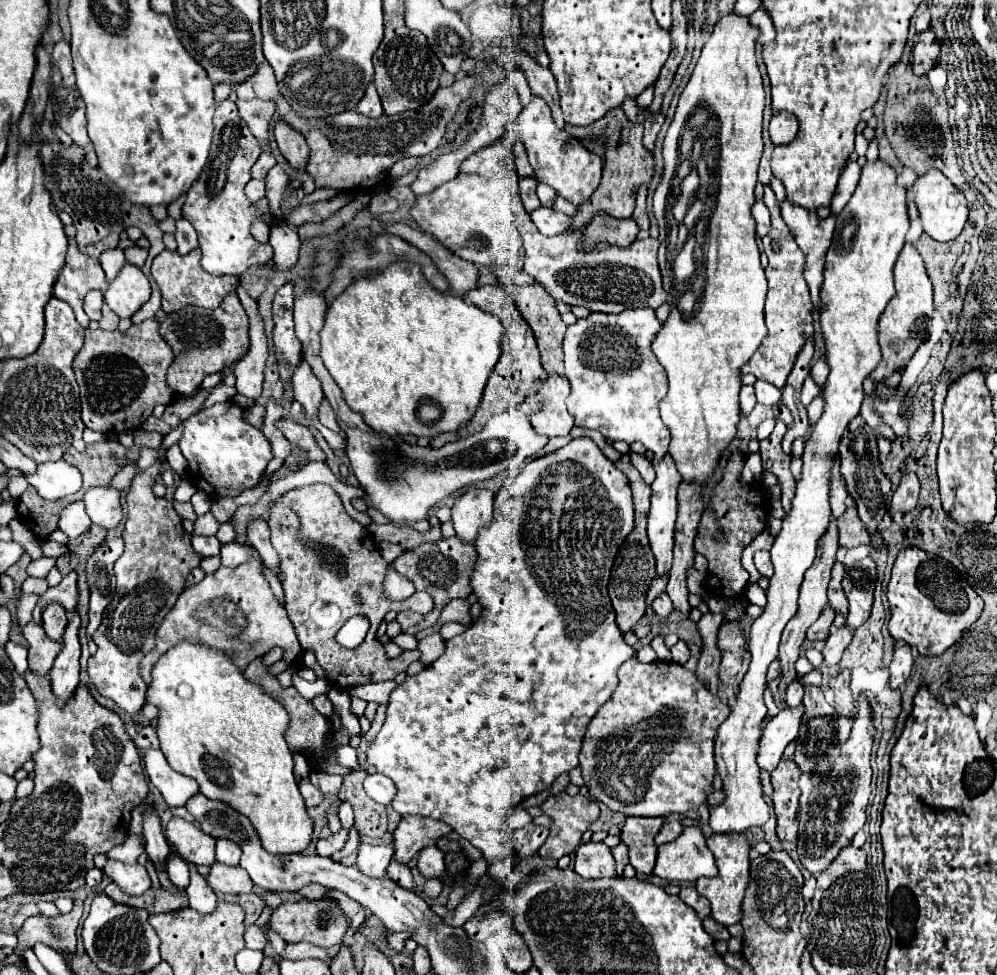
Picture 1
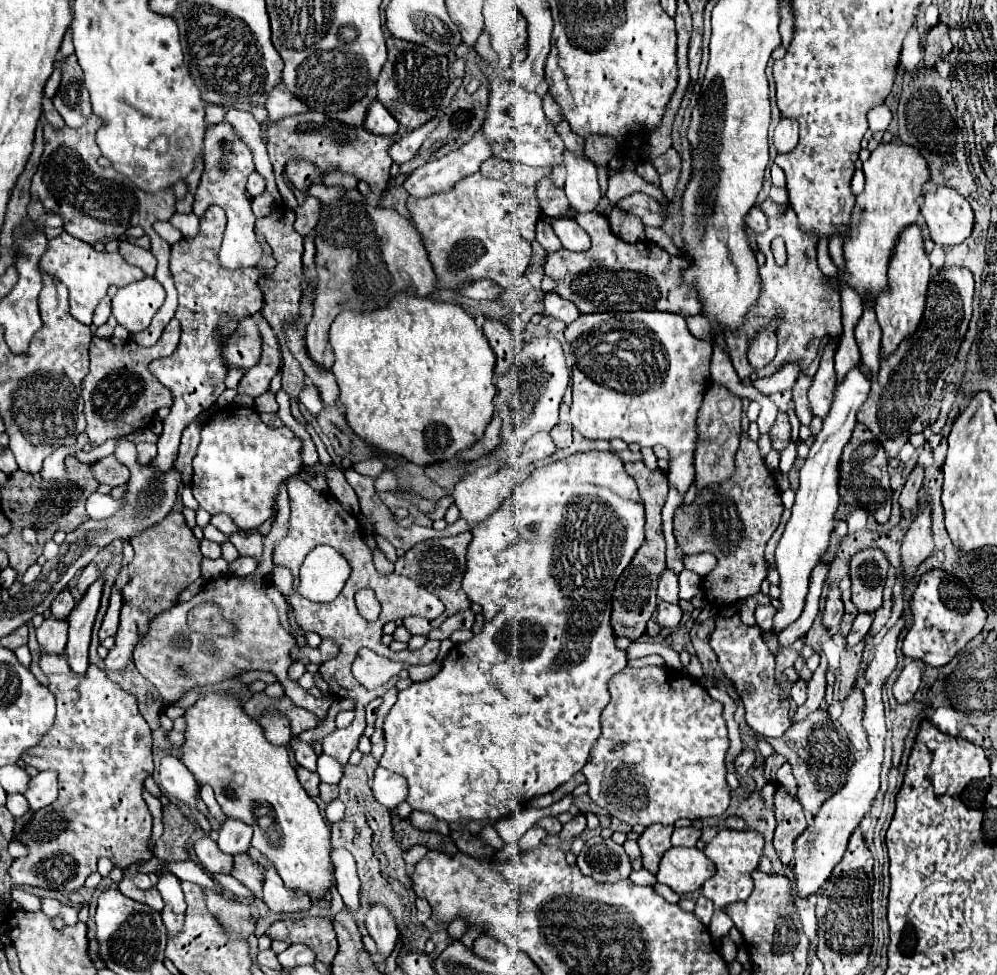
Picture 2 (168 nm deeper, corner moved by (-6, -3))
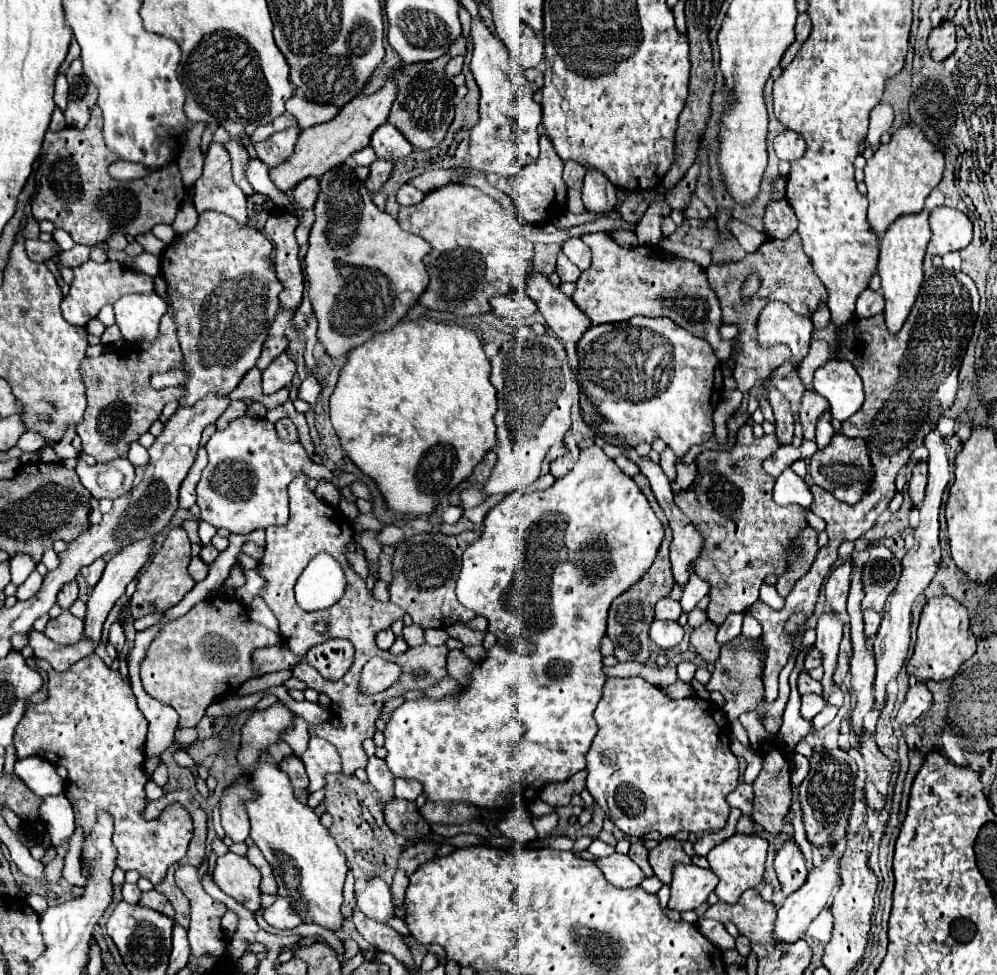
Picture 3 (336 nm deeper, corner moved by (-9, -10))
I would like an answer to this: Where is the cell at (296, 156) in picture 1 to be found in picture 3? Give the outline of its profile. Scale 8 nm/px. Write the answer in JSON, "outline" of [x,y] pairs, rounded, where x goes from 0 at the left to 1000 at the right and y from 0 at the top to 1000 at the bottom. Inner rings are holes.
{"outline":[[[305,183],[295,193],[295,205],[305,215],[313,215],[315,213],[319,199],[321,199],[321,185],[319,183]]]}

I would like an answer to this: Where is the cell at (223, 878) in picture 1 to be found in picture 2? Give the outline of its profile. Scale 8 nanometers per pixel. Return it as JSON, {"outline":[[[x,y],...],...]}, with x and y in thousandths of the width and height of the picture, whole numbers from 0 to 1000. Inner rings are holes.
{"outline":[[[240,875],[236,879],[236,889],[234,889],[234,899],[240,902],[246,910],[250,910],[258,920],[262,920],[262,910],[264,910],[264,891],[258,887],[250,875]]]}

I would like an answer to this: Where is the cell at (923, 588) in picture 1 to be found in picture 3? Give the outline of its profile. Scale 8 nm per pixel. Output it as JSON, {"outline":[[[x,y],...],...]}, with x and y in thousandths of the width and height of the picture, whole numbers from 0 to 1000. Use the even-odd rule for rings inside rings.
{"outline":[[[951,609],[937,611],[935,615],[929,617],[925,626],[921,656],[917,663],[917,671],[909,681],[909,687],[921,697],[949,697],[955,695],[977,669],[979,669],[979,654],[973,646],[971,624]]]}

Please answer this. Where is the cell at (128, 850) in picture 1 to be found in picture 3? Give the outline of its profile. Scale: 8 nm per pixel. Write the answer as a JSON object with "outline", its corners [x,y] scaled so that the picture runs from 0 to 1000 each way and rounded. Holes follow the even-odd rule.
{"outline":[[[76,846],[70,858],[69,871],[64,880],[63,901],[71,908],[83,910],[87,902],[81,896],[80,878],[84,864],[82,849]]]}

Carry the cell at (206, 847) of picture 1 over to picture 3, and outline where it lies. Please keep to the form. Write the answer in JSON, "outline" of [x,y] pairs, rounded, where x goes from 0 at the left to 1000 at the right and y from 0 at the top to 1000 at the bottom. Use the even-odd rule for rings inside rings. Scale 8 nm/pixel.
{"outline":[[[233,874],[221,878],[215,890],[215,905],[251,935],[261,933],[261,894],[245,878]]]}

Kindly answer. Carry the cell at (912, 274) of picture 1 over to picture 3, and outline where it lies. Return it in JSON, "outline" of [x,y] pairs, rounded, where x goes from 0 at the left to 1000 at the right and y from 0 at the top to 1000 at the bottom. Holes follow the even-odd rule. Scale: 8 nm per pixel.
{"outline":[[[925,215],[917,222],[905,222],[903,226],[899,226],[895,234],[891,234],[891,238],[887,240],[887,246],[883,246],[883,263],[881,263],[881,281],[885,285],[883,299],[887,302],[889,308],[889,318],[887,318],[889,334],[891,341],[895,343],[903,341],[905,332],[909,330],[919,310],[921,297],[927,287],[925,271],[933,244],[935,244],[935,236],[931,230],[931,215]]]}

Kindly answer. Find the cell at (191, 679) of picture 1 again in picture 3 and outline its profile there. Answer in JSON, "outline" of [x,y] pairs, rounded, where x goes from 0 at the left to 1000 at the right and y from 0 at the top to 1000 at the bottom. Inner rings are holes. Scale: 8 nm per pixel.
{"outline":[[[259,779],[251,792],[251,808],[257,812],[255,821],[247,821],[247,835],[253,845],[251,859],[273,888],[279,905],[279,917],[289,921],[305,946],[315,946],[337,954],[343,948],[341,927],[343,909],[347,903],[347,880],[339,872],[329,849],[321,845],[319,835],[297,818],[295,806],[279,784]]]}

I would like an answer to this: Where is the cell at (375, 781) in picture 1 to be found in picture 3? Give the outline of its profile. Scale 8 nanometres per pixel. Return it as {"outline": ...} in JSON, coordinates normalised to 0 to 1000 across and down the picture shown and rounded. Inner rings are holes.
{"outline":[[[397,798],[395,800],[395,818],[405,818],[409,823],[415,823],[423,814],[423,804],[417,800],[405,800]]]}

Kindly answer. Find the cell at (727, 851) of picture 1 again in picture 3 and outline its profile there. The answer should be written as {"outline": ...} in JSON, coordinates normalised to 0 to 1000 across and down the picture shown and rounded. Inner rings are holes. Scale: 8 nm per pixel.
{"outline":[[[736,855],[718,870],[714,870],[708,880],[712,884],[712,892],[720,898],[720,909],[716,913],[720,923],[728,927],[738,927],[744,915],[748,915],[750,911],[758,911],[764,905],[768,876],[770,876],[770,862],[758,855]]]}

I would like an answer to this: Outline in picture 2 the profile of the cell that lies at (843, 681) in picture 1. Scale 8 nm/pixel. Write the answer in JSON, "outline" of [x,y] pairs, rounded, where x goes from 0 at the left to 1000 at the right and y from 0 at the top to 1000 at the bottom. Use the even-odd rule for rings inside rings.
{"outline":[[[856,705],[854,711],[850,713],[848,721],[846,721],[846,733],[842,735],[842,742],[848,748],[852,760],[856,762],[856,766],[862,768],[862,770],[872,768],[872,764],[870,764],[870,752],[868,752],[866,742],[864,742],[866,727],[868,727],[866,711],[860,705]]]}

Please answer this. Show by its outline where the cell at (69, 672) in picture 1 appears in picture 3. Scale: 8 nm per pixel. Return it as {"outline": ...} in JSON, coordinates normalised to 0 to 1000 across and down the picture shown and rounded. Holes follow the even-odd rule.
{"outline":[[[138,554],[136,558],[130,558],[128,562],[124,562],[124,566],[118,566],[116,570],[112,570],[112,574],[106,578],[106,585],[100,593],[100,597],[94,601],[94,607],[90,611],[90,615],[86,617],[86,634],[84,634],[84,656],[90,658],[100,658],[100,650],[102,650],[102,640],[110,628],[110,624],[114,622],[114,617],[124,609],[126,601],[130,595],[134,595],[134,591],[138,589],[138,585],[144,581],[146,572],[150,570],[150,562],[152,562],[152,554]]]}

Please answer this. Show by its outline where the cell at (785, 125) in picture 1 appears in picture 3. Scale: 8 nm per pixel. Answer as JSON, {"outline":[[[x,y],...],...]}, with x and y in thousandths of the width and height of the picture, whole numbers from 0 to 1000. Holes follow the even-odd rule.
{"outline":[[[786,133],[784,137],[780,137],[776,142],[776,154],[778,154],[778,160],[782,164],[800,164],[806,154],[808,154],[808,148],[804,144],[804,139],[800,135],[794,135],[794,133]]]}

